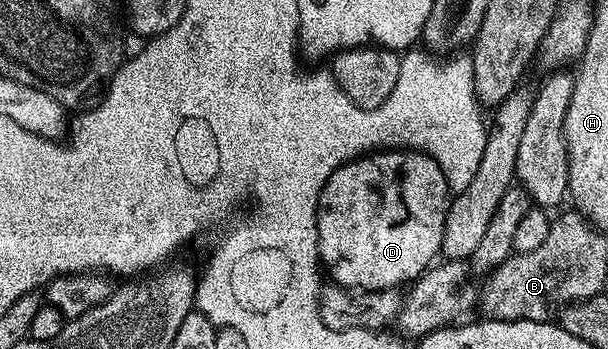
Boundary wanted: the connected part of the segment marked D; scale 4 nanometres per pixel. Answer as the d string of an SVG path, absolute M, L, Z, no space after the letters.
M388 149L348 161L329 175L319 196L315 226L322 268L331 272L330 280L334 284L348 289L394 289L414 282L431 268L431 253L442 250L452 200L451 188L441 179L439 164L428 153Z

